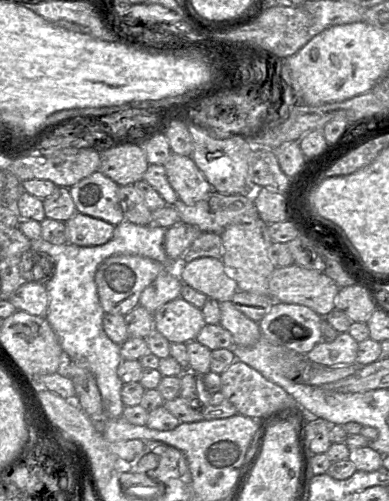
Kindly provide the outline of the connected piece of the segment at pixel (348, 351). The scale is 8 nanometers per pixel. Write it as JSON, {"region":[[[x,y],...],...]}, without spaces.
{"region":[[[344,332],[339,333],[332,342],[319,342],[306,356],[321,365],[349,365],[356,363],[357,352],[358,342],[348,332]]]}

